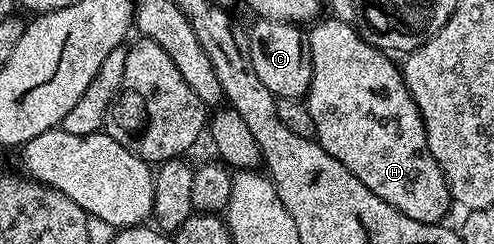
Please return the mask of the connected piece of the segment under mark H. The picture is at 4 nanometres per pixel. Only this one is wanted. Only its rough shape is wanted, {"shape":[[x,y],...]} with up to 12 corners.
{"shape":[[354,23],[309,28],[314,139],[441,224],[448,181],[402,68]]}

